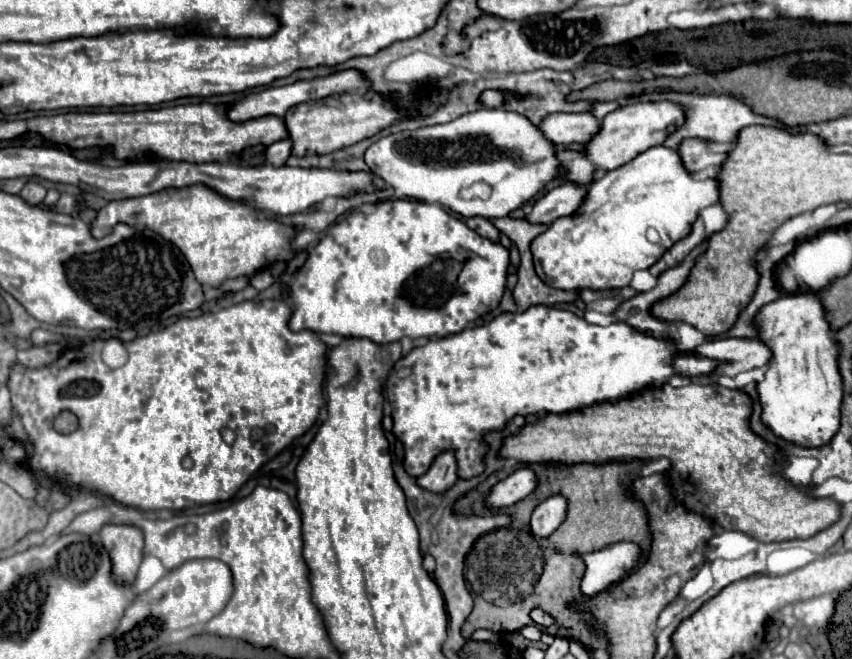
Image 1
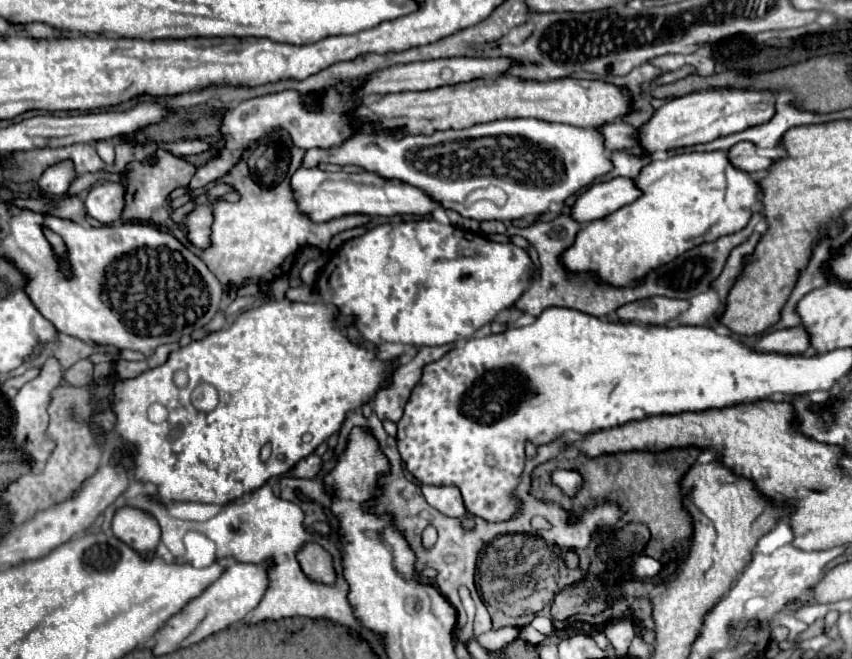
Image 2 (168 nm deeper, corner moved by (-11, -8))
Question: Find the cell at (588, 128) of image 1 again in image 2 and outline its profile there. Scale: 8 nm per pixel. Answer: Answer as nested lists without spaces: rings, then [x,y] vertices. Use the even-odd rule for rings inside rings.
[[[615,121],[615,123],[607,123],[603,127],[599,127],[599,131],[605,137],[605,147],[609,151],[617,151],[617,149],[633,149],[639,147],[639,129],[631,127],[625,121]]]

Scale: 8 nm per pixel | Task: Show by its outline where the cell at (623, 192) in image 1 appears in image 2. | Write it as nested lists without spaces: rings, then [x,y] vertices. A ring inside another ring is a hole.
[[[749,141],[729,149],[729,157],[727,151],[711,151],[655,159],[635,179],[643,195],[615,213],[587,223],[561,261],[569,271],[599,273],[601,281],[617,287],[633,285],[649,271],[693,249],[693,245],[743,229],[751,219],[753,207],[759,203],[761,185],[755,180],[773,163],[775,159],[759,157]]]

